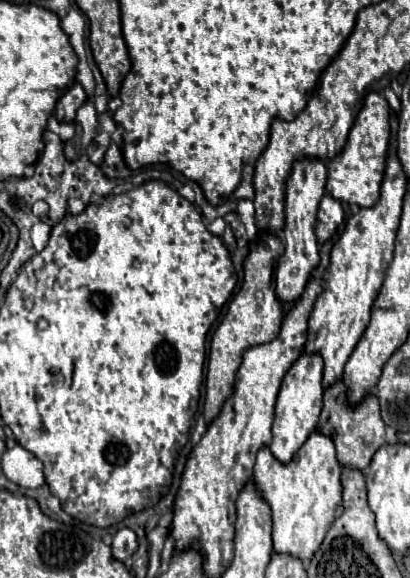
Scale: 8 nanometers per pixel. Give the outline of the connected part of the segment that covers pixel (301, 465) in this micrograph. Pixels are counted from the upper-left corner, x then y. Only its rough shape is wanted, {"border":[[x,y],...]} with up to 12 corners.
{"border":[[333,439],[289,463],[265,445],[253,477],[273,549],[309,561],[343,511]]}

